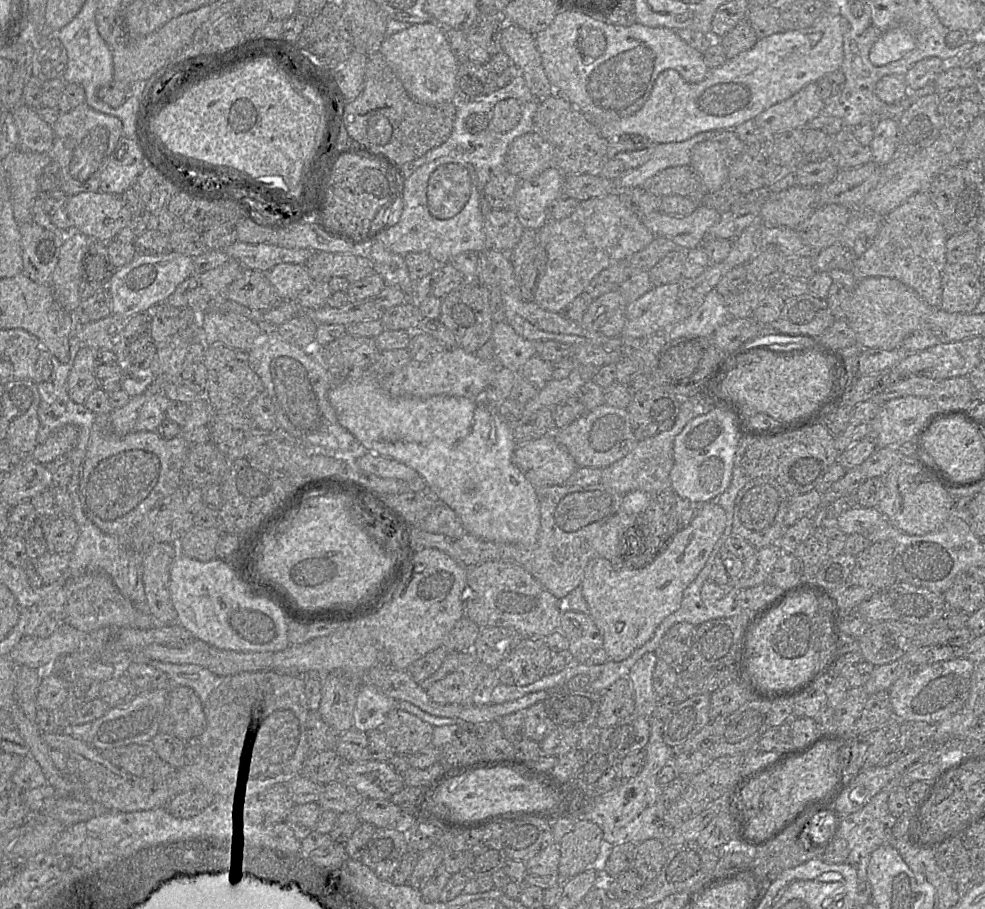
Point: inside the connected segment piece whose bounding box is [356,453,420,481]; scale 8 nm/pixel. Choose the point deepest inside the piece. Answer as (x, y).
(372, 463)

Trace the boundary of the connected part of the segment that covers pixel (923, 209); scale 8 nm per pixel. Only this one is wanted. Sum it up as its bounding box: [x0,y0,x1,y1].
[851,190,948,309]

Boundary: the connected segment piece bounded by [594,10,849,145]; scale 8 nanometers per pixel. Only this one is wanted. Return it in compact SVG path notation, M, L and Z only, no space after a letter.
M825 10L808 28L782 30L758 39L749 50L727 59L716 69L709 69L707 76L698 83L687 82L674 69L665 70L658 76L649 98L637 112L617 120L594 123L608 141L621 135L642 135L652 145L685 141L706 131L732 130L748 120L754 120L771 106L790 98L807 84L817 83L826 74L840 70L844 57L843 38L848 29L849 22L845 17Z

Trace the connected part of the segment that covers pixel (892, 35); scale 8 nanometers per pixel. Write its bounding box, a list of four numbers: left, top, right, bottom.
[869,29,915,66]

